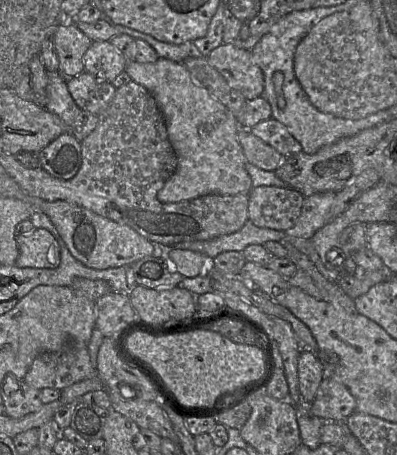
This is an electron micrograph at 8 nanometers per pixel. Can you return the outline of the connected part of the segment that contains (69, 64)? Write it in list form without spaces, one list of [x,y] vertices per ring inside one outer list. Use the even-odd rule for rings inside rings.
[[[62,23],[52,37],[59,60],[59,72],[72,78],[85,71],[83,57],[92,40],[72,23]]]

